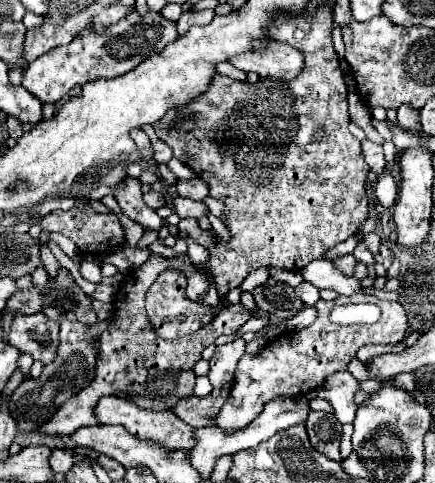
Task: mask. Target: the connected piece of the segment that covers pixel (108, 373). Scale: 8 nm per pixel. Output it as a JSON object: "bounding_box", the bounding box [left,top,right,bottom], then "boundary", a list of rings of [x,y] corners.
{"bounding_box":[40,258,252,436],"boundary":[[[162,258],[162,264],[152,272],[146,272],[146,264],[142,268],[132,270],[118,286],[116,298],[114,298],[114,316],[108,324],[108,328],[100,336],[100,352],[98,352],[98,366],[96,366],[96,378],[88,388],[66,400],[66,404],[40,428],[44,434],[60,434],[60,436],[70,436],[74,430],[82,426],[94,426],[98,420],[94,420],[94,404],[102,396],[120,396],[126,398],[140,408],[162,412],[162,410],[172,410],[180,400],[190,398],[194,394],[194,364],[202,358],[202,350],[210,344],[220,334],[234,334],[240,330],[240,326],[252,318],[252,312],[246,310],[242,304],[230,304],[222,308],[220,312],[214,314],[212,322],[202,326],[198,332],[176,338],[176,340],[164,340],[158,338],[150,330],[150,322],[144,310],[144,294],[146,294],[146,282],[152,282],[158,272],[166,268],[176,268],[188,278],[188,288],[186,294],[194,302],[202,302],[200,298],[206,294],[206,276],[194,268],[190,262],[184,266],[176,266],[170,260]]]}

